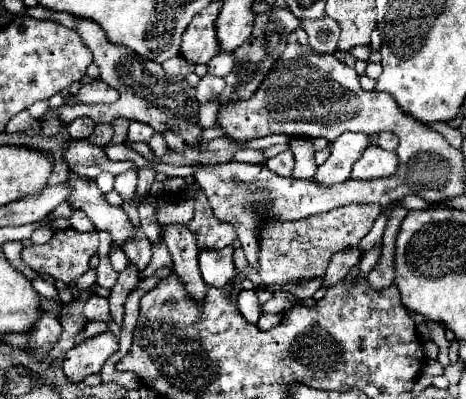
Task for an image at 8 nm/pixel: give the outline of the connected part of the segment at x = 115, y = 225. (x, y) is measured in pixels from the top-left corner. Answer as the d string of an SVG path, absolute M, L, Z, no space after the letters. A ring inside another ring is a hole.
M70 178L68 182L72 186L72 194L68 196L68 202L74 208L84 210L98 230L108 230L114 242L118 244L134 236L132 224L128 222L124 210L118 206L110 206L104 200L104 194L96 186L96 182L82 182L76 178Z

